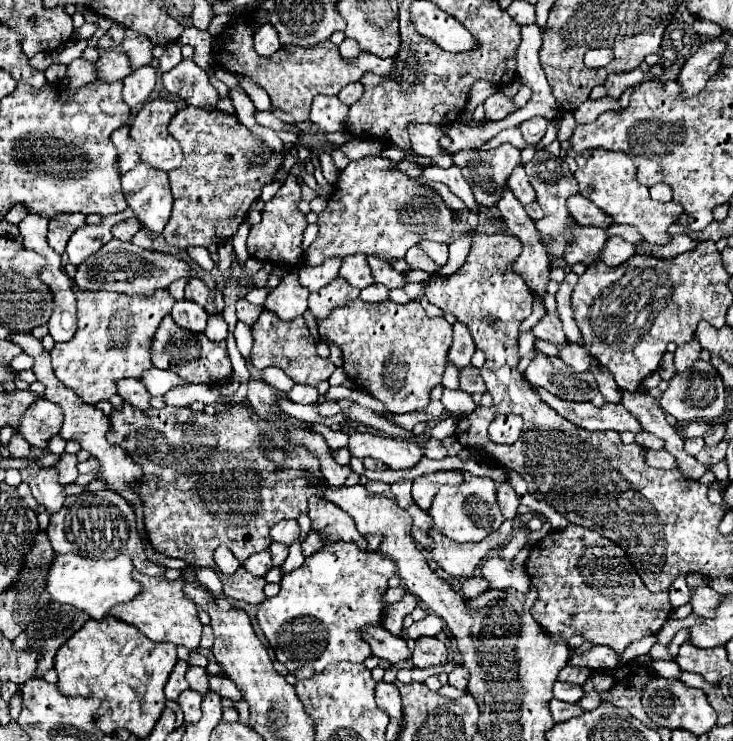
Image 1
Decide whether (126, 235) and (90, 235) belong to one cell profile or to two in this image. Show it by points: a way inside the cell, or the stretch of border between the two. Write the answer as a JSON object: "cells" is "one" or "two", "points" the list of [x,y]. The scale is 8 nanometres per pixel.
{"cells":"two","points":[[113,239],[111,233],[113,225],[119,224],[120,222],[128,221],[132,218],[136,218]]}

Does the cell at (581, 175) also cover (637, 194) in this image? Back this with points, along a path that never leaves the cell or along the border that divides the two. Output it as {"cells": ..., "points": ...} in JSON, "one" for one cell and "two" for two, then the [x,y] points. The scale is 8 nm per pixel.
{"cells":"one","points":[[608,187]]}

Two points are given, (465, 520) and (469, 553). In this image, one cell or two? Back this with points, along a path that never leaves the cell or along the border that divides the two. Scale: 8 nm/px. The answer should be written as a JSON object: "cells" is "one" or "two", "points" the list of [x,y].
{"cells":"two","points":[[432,528],[439,529],[441,533],[444,533],[454,542],[478,543],[484,540],[486,536],[498,530],[505,522],[505,519]]}

